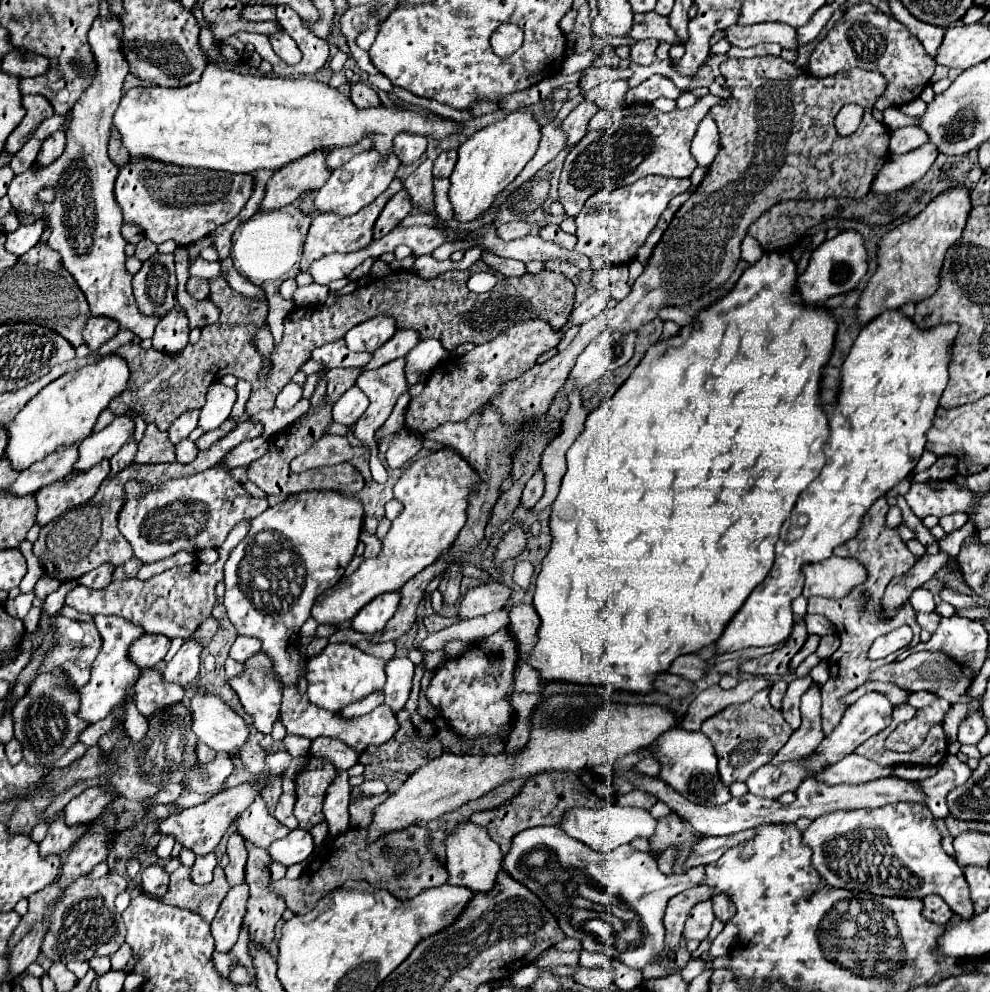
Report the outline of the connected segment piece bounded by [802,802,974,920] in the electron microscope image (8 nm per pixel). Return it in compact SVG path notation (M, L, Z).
M886 804L874 810L842 810L820 816L802 834L802 844L812 848L814 870L832 886L846 888L854 892L870 892L876 896L902 896L902 898L926 898L928 894L938 894L964 920L974 916L972 900L968 892L968 882L962 868L952 856L948 856L940 844L942 836L932 826L932 812L928 808L918 808L918 804Z

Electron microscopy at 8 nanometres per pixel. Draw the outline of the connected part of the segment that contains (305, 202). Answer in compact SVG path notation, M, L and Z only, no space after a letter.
M306 192L306 194L302 194L300 200L296 202L298 208L300 208L304 214L308 214L308 216L316 216L316 214L318 214L318 210L314 208L314 196L316 196L316 192Z

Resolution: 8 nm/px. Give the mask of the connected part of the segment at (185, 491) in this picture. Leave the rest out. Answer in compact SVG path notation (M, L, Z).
M208 468L204 472L198 472L190 478L178 478L178 480L168 480L166 484L160 486L146 486L146 488L132 488L126 484L126 508L122 508L122 516L118 518L118 528L124 534L124 538L132 544L134 556L140 562L158 562L164 558L174 556L176 552L184 550L190 554L196 554L206 548L218 548L228 532L244 520L254 520L258 514L262 514L268 508L266 500L256 500L252 498L240 482L232 480L226 468Z

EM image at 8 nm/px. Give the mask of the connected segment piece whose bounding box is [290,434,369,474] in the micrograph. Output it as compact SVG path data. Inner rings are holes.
M322 436L306 454L294 458L290 462L292 472L306 472L312 468L322 468L322 466L334 466L340 462L346 462L350 458L359 457L369 453L369 448L365 446L351 447L346 440L340 436Z

